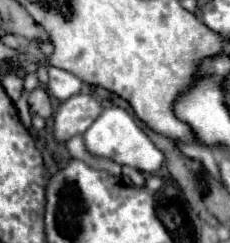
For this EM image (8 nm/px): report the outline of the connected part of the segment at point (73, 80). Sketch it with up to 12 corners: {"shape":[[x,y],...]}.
{"shape":[[49,68],[47,90],[57,100],[79,94],[83,82],[71,72]]}

